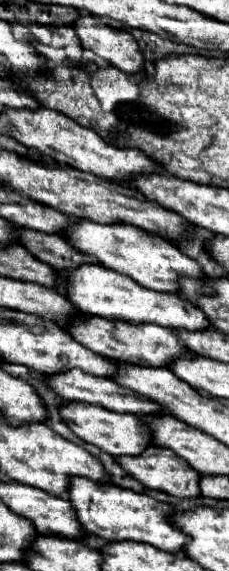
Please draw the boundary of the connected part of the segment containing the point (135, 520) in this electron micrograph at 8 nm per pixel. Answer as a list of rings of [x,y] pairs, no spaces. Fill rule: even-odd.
[[[73,477],[69,479],[67,499],[75,509],[75,517],[79,525],[85,531],[103,537],[107,541],[129,539],[129,541],[149,543],[167,553],[181,553],[187,541],[187,535],[177,531],[167,521],[167,515],[173,513],[173,507],[149,497],[147,493],[135,493],[131,489],[123,489],[113,483],[93,483],[85,477]]]

